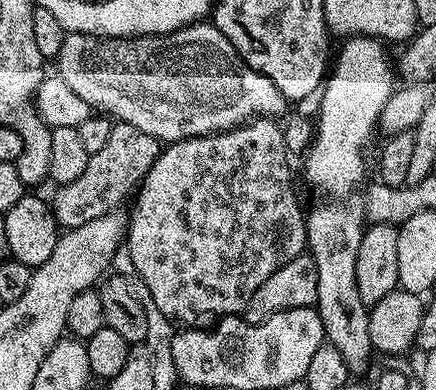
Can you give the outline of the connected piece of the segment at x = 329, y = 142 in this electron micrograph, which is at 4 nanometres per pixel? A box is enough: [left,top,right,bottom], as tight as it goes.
[303,35,395,373]

